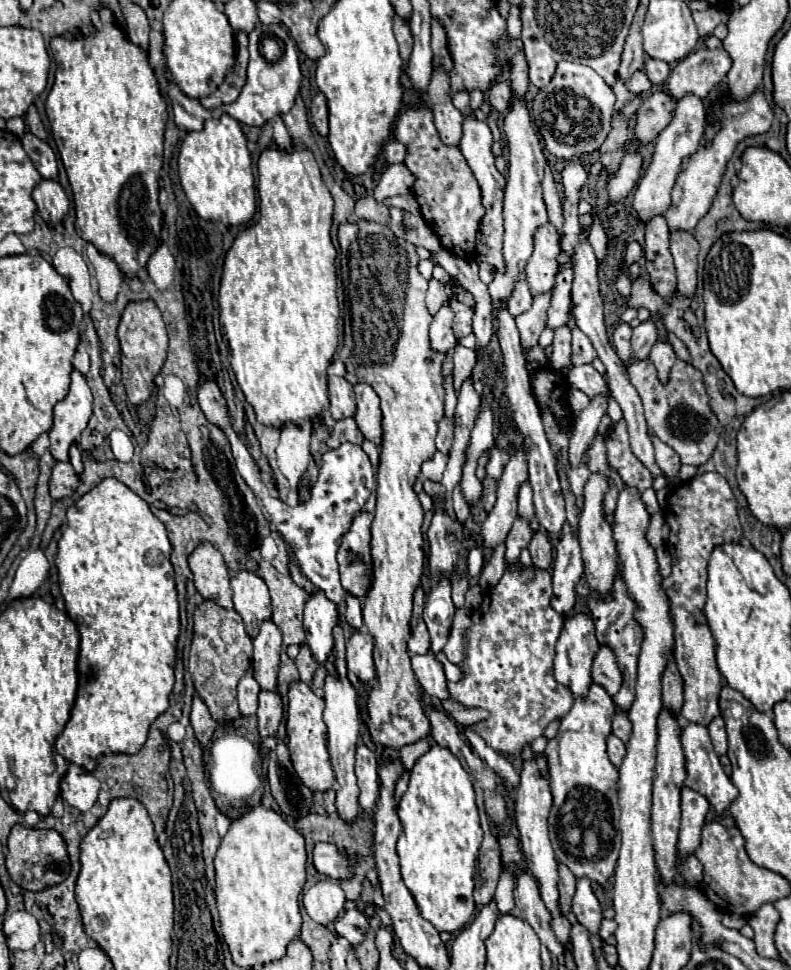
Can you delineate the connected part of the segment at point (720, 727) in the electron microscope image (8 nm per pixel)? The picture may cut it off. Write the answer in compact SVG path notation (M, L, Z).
M717 715L711 723L709 723L709 735L715 747L717 755L723 755L727 751L727 731L725 731L725 721L721 715Z

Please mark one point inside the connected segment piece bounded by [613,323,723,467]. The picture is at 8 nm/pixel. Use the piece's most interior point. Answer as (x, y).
(678, 410)

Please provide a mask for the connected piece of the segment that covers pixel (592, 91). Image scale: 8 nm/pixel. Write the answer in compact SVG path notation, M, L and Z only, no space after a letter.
M561 61L547 87L539 89L533 99L531 117L539 129L545 149L563 161L591 155L597 151L611 131L615 93L613 89L591 69L579 63Z

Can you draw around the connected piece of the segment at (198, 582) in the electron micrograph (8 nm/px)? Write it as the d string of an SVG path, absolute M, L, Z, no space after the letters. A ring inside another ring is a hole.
M201 541L189 555L189 569L195 577L195 587L205 599L213 599L225 609L233 607L233 589L229 569L223 555L209 543Z

